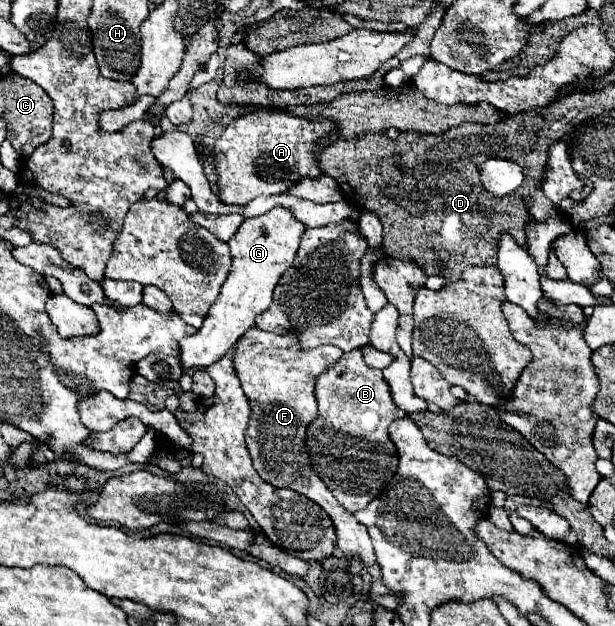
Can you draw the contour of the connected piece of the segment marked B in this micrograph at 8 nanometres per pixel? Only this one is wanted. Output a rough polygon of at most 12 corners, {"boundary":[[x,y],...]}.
{"boundary":[[362,350],[318,376],[312,466],[348,512],[398,454],[394,404]]}

